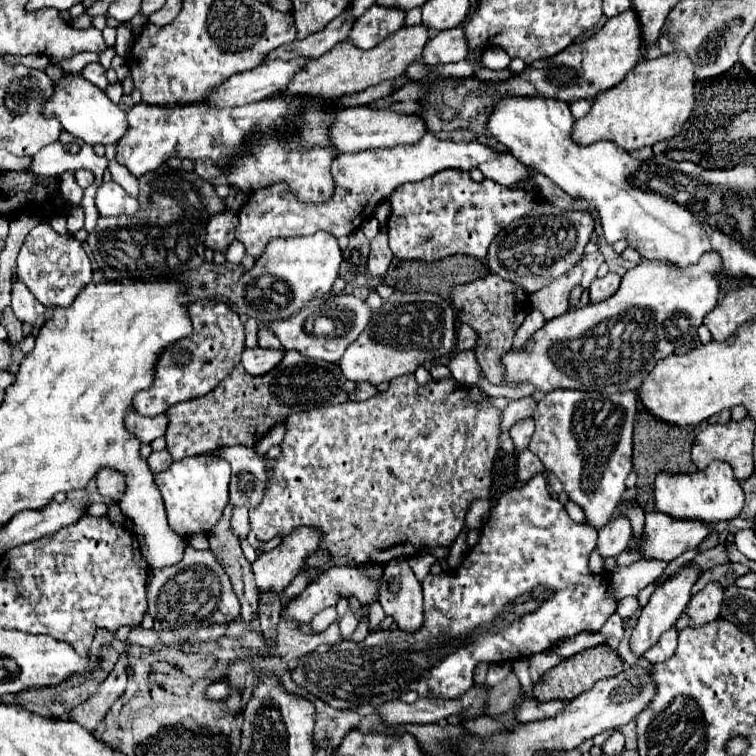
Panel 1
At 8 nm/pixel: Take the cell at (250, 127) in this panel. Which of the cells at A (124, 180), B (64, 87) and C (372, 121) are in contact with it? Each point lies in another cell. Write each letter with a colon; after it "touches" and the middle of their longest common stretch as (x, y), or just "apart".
A: touches (126, 168)
B: touches (127, 129)
C: touches (330, 134)

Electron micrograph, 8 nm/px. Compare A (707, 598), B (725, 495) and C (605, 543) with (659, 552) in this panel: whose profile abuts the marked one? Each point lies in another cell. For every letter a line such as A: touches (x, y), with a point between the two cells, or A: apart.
A: apart
B: touches (683, 519)
C: touches (627, 544)

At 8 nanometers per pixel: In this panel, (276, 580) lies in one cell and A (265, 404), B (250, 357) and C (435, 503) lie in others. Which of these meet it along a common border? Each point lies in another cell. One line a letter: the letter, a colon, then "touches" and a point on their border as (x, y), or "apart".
A: apart
B: apart
C: touches (309, 527)

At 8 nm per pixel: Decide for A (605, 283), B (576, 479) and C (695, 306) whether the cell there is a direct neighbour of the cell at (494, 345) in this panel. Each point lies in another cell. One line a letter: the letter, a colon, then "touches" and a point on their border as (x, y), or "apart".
A: apart
B: apart
C: touches (502, 365)

